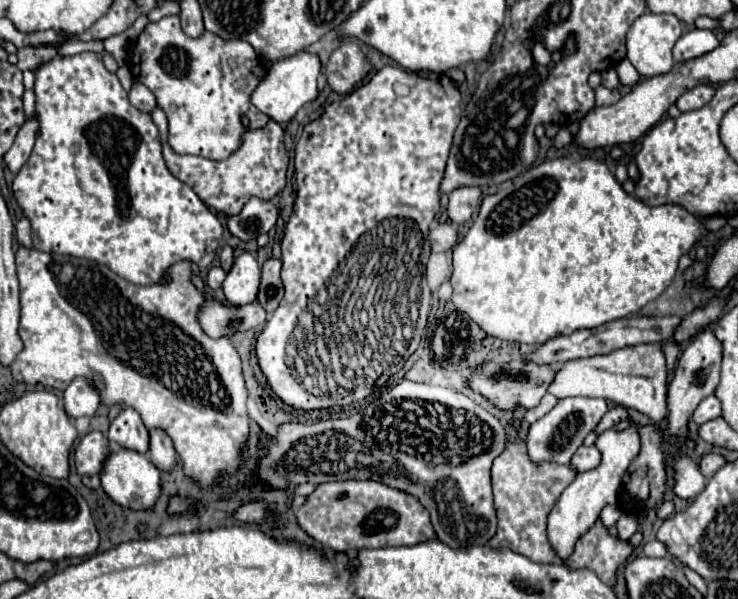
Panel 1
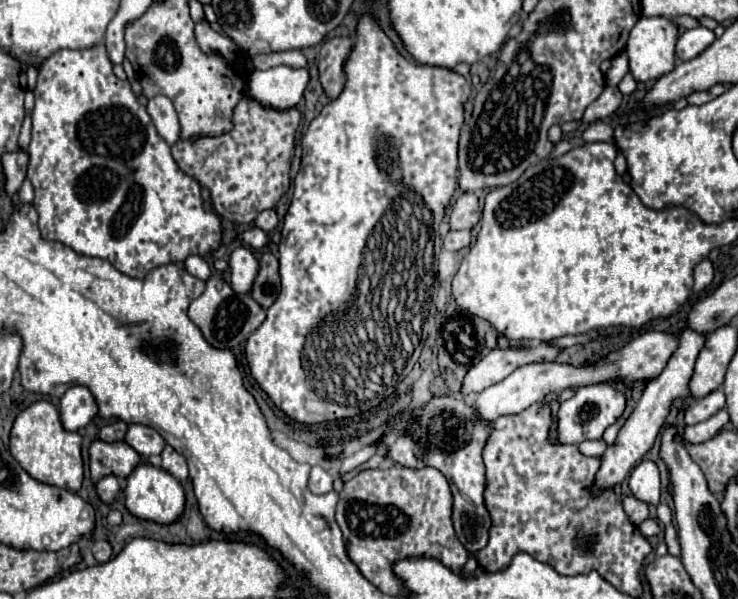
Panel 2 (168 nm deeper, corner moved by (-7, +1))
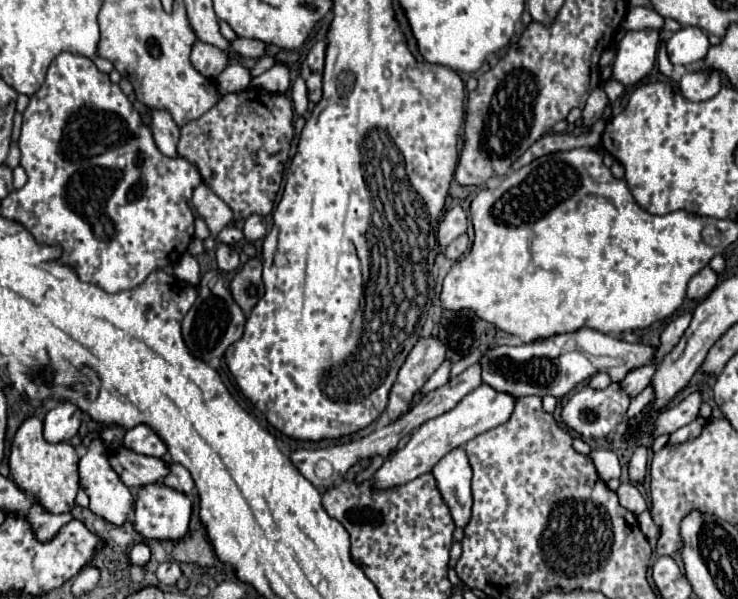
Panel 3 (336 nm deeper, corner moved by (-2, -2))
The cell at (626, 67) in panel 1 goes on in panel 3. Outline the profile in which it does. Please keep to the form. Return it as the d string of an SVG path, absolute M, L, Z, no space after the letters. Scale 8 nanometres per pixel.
M611 79L611 81L605 83L605 93L607 93L607 97L609 97L611 101L619 99L619 97L623 95L623 91L625 91L625 87L623 87L619 81L615 81L615 79Z

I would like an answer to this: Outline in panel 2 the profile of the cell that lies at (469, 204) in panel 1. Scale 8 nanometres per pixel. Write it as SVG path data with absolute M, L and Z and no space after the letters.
M464 192L450 214L450 230L470 230L478 224L478 196L474 192Z

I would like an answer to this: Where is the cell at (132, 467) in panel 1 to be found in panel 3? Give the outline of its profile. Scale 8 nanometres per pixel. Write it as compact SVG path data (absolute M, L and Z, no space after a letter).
M151 483L139 487L135 507L133 507L135 531L147 539L181 539L189 529L191 519L191 499L185 493L179 493L167 485Z

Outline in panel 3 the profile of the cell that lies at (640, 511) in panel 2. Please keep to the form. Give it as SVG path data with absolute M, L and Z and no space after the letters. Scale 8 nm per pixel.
M623 483L617 489L617 497L619 497L621 507L625 507L627 511L631 511L635 517L639 517L647 509L647 503L645 503L643 495L639 493L639 489L633 483Z

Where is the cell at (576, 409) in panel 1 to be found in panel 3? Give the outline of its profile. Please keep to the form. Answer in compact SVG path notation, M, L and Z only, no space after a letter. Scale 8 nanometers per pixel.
M611 383L607 389L599 391L599 389L591 389L591 387L585 387L581 391L577 391L569 401L567 405L563 407L561 411L561 419L563 423L575 431L577 435L581 435L583 439L599 439L599 437L605 437L609 435L625 417L625 411L629 407L629 395L621 389L619 383Z

